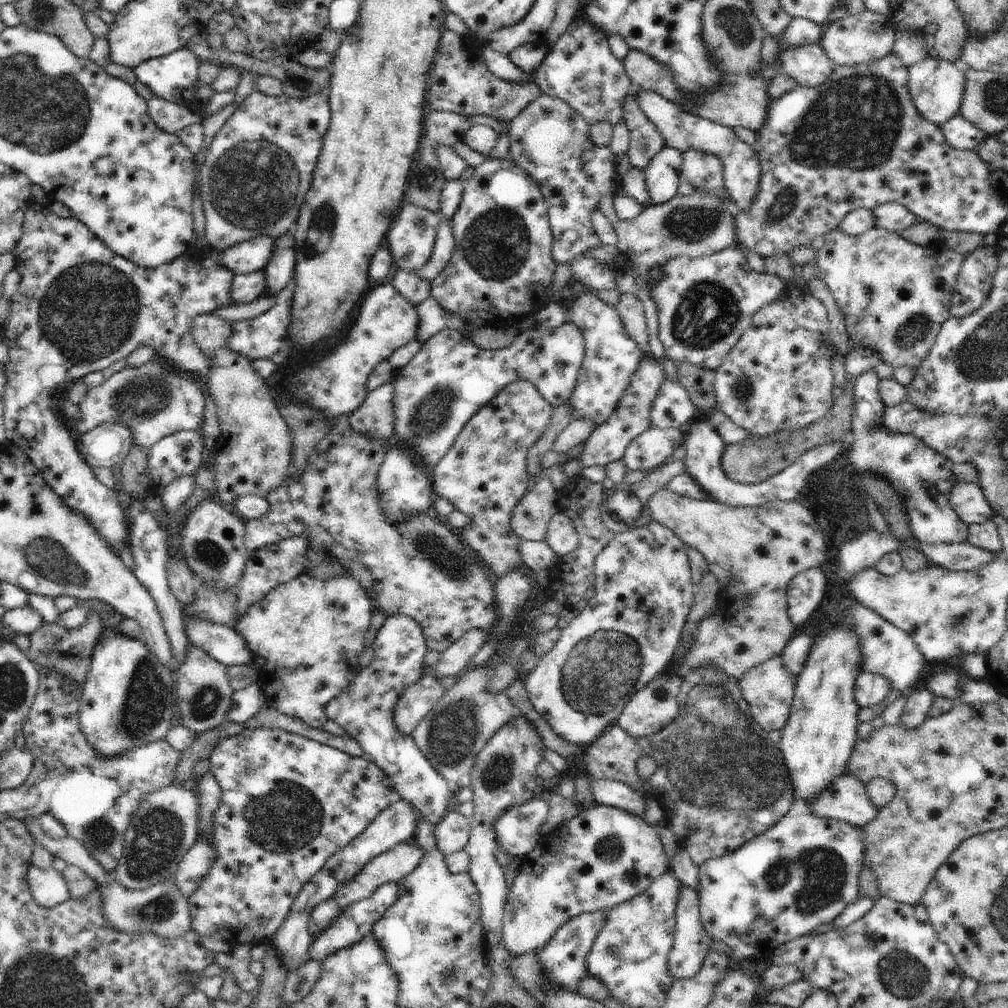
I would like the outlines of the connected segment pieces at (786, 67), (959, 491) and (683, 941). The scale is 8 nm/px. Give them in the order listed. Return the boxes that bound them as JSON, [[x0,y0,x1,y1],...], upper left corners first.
[[779,43,837,87],[949,481,993,526],[668,885,709,979]]

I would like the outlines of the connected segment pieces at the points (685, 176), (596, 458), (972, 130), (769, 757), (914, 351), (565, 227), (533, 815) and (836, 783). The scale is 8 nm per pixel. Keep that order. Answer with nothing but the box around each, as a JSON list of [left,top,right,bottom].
[[678,149,732,200],[578,353,665,469],[940,112,988,151],[583,665,795,865],[816,226,964,368],[507,93,616,264],[493,798,549,858],[807,772,879,827]]

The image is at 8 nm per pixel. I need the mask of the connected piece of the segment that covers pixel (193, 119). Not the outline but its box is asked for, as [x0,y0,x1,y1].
[147,97,204,135]

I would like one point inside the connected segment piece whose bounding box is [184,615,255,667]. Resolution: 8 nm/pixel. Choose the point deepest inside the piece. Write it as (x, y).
(223, 643)

